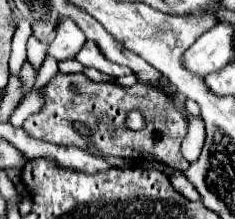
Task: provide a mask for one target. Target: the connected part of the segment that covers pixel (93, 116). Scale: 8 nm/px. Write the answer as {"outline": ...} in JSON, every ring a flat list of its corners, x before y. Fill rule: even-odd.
{"outline":[[57,73,51,83,45,87,45,107,27,117,23,129,29,137,41,139,55,145,77,145,87,149,87,141,75,133,73,121,87,123,93,131,95,149,101,155,139,159,139,161,159,161,175,169,187,169,189,163,181,155,179,145,187,135,189,119,183,113,183,107,177,107,173,99,157,85,137,81,133,87,121,87,117,83,93,83,83,73,63,75],[129,109,141,111,147,121,147,129,129,131,123,125,123,117]]}

